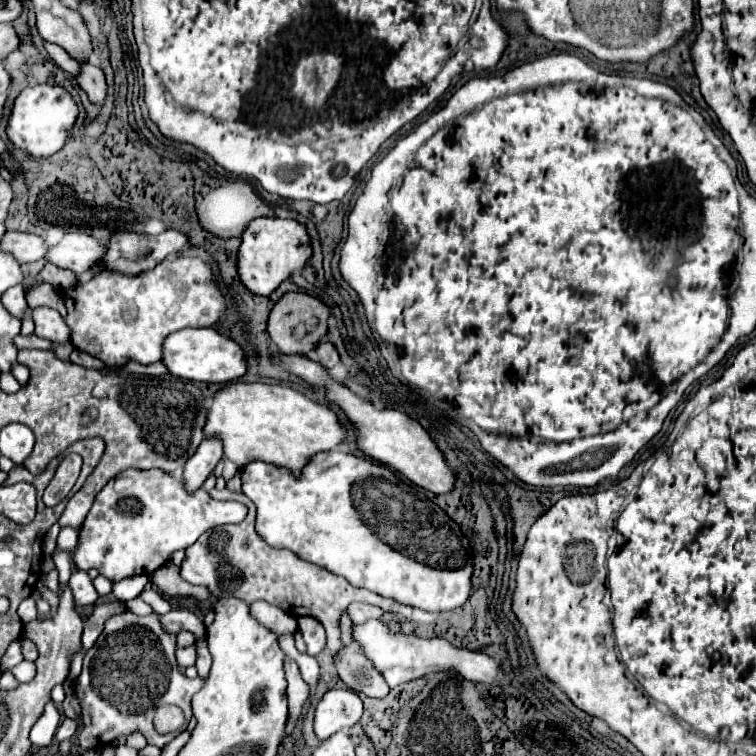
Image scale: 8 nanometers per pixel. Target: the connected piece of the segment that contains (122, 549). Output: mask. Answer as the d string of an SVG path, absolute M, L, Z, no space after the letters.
M131 468L127 472L117 474L113 480L109 480L105 488L97 494L93 508L89 510L81 526L79 544L77 544L77 550L73 552L73 562L77 570L97 568L111 582L119 582L123 578L137 576L137 574L149 576L151 572L161 568L165 562L169 562L173 552L185 550L209 528L215 528L221 524L239 524L245 520L245 516L247 516L247 506L241 502L213 500L203 486L195 492L187 492L185 484L181 480L175 480L165 470Z

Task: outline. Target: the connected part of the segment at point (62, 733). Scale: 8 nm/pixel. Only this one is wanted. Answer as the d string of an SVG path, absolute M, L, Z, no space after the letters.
M65 718L61 724L59 724L59 728L57 728L57 740L61 742L61 740L67 740L71 734L75 732L75 722L73 720L69 720L69 718Z

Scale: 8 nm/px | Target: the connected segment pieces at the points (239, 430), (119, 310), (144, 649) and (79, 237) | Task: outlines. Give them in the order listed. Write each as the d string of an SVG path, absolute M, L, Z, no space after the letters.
M235 382L215 394L205 436L221 438L225 456L239 468L253 460L263 460L301 474L315 454L343 444L347 430L331 406L313 402L291 386Z
M171 256L171 258L165 258L161 264L157 264L153 270L147 270L147 272L141 272L141 274L135 274L135 276L127 276L127 274L121 274L117 270L105 270L101 274L97 274L95 278L91 278L89 282L81 284L81 282L75 282L73 286L65 288L63 290L63 300L65 300L65 306L67 306L67 316L65 316L65 322L69 324L71 332L73 332L73 346L81 352L89 352L97 358L101 358L103 362L107 364L127 364L127 362L139 362L139 364L153 364L153 362L161 362L163 360L163 342L165 338L171 334L171 332L177 332L181 328L187 328L187 326L201 326L199 322L207 322L207 326L215 326L225 310L227 310L227 300L221 292L221 286L217 282L217 274L213 272L213 268L209 266L209 262L205 262L203 258L185 258L185 256Z
M125 610L117 616L111 616L105 622L105 630L101 632L97 644L85 654L83 658L83 672L75 682L75 692L81 698L81 708L83 708L83 720L85 728L79 734L79 744L85 750L99 750L103 744L113 742L121 734L131 734L133 730L139 730L145 734L147 744L153 744L157 748L165 748L177 734L157 734L153 728L153 712L161 704L175 704L185 712L185 720L191 720L191 698L195 692L199 692L205 686L206 679L199 677L189 680L183 672L179 672L177 660L175 660L175 650L177 650L177 636L169 634L161 626L161 616L159 614L149 614L149 616L135 616L133 612Z
M69 232L65 238L47 252L47 260L59 268L73 270L75 274L83 274L91 270L103 256L107 254L107 246L93 236L83 232Z

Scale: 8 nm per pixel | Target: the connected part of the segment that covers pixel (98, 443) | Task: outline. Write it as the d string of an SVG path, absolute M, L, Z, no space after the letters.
M91 438L91 440L79 440L77 444L71 444L65 452L77 452L83 456L83 468L81 468L81 476L78 477L75 486L71 492L77 492L83 486L85 478L93 472L93 468L99 464L101 460L101 454L103 454L105 446L103 446L103 440L99 438Z

